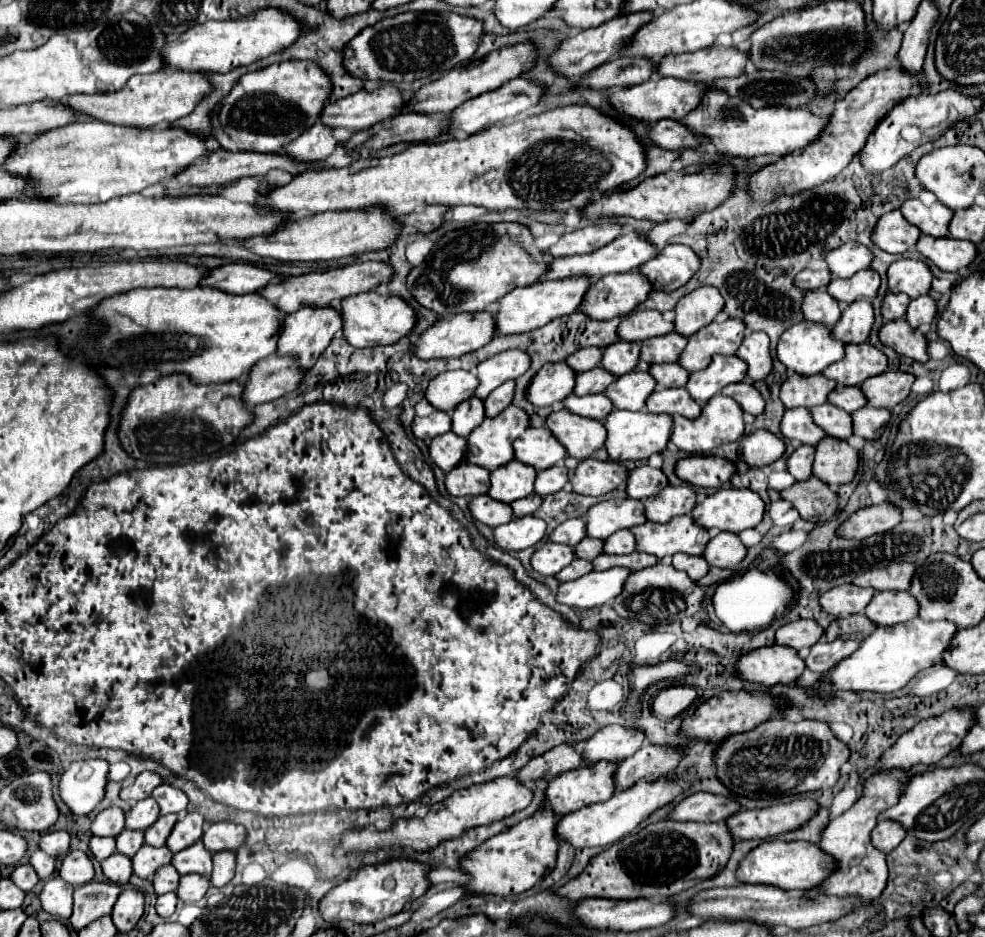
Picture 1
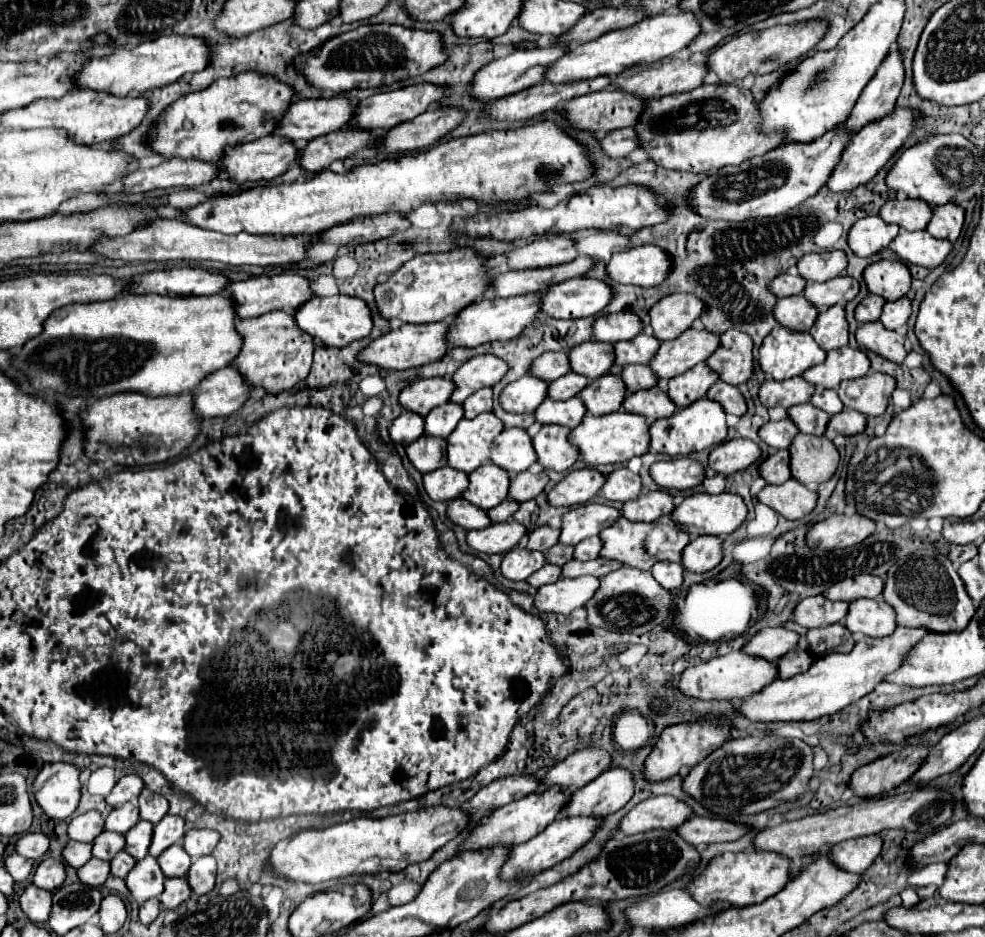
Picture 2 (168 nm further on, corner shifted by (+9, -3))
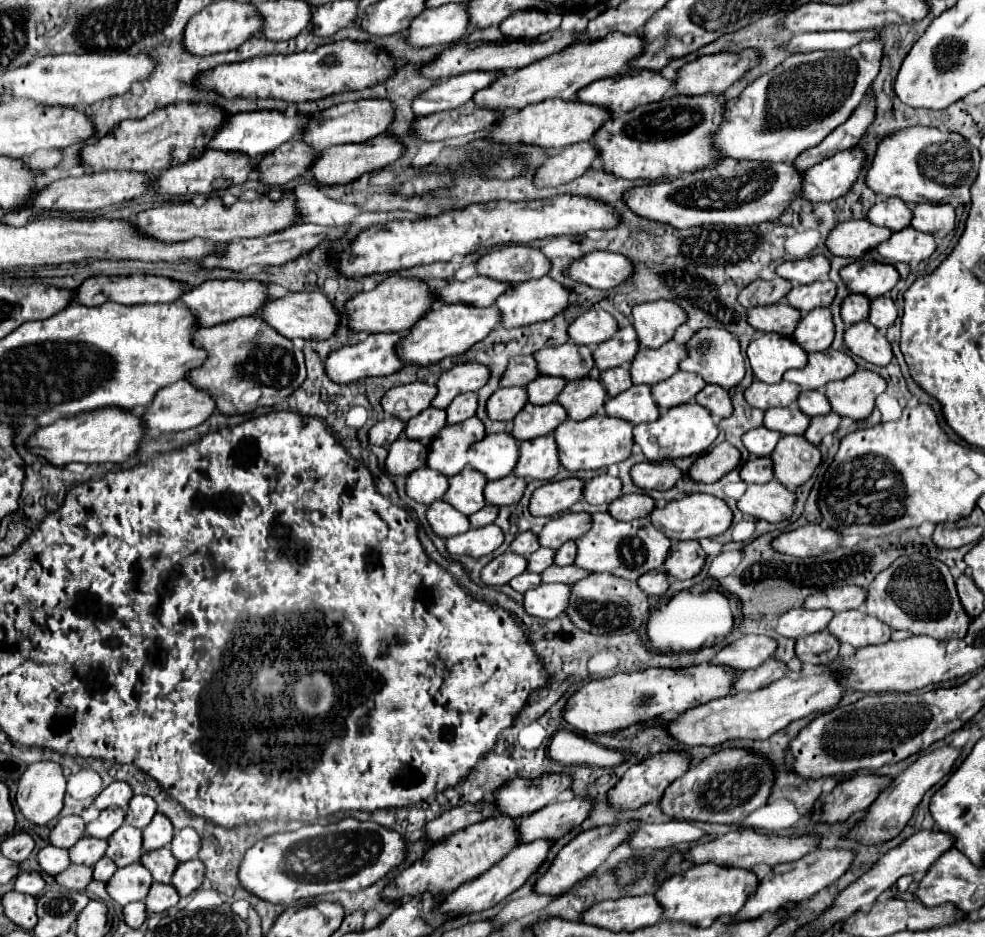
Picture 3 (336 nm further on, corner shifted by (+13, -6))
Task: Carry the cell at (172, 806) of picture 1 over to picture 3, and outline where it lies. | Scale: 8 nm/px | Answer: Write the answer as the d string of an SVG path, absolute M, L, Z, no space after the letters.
M133 795L129 801L129 809L125 813L125 821L137 829L143 829L155 815L157 803L149 795Z

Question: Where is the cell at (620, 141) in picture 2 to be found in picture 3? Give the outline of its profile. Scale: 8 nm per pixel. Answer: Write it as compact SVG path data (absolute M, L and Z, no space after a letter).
M589 141L567 145L563 151L551 155L537 171L535 185L537 187L559 187L583 175L591 163L597 159L597 149Z

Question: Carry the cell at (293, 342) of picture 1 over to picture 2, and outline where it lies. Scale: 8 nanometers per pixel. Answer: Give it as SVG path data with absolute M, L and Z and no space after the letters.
M269 312L259 318L247 318L237 320L237 330L243 334L245 344L241 354L235 358L233 366L239 368L239 372L253 384L263 386L267 392L277 394L283 390L293 388L297 382L307 378L311 360L313 360L313 338L301 328L297 328L293 314L289 312Z

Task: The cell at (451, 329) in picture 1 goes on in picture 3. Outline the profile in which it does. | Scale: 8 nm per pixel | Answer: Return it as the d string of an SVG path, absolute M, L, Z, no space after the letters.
M377 333L377 335L369 335L365 341L353 345L353 347L347 347L347 345L339 347L339 349L335 349L327 355L325 373L335 383L353 383L353 381L359 381L359 379L365 379L365 377L393 375L395 371L399 371L405 365L395 353L397 341L399 341L397 333Z

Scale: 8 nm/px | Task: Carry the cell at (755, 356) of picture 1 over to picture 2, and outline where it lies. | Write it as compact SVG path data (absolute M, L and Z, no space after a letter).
M727 330L721 334L721 348L709 356L707 364L721 374L721 380L739 386L753 374L753 340L739 330Z

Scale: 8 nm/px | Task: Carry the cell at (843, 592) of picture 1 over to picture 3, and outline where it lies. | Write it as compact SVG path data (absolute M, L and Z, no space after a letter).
M799 607L799 609L791 609L785 615L781 615L777 619L775 631L777 631L777 635L799 639L809 633L823 631L829 625L831 617L833 617L833 611L829 611L829 609L807 611L803 607Z

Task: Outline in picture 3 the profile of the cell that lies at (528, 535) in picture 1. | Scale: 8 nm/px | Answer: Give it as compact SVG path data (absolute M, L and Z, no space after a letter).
M487 525L481 529L469 529L463 535L449 537L445 541L447 553L451 555L471 555L483 557L493 553L503 543L503 531L497 525Z

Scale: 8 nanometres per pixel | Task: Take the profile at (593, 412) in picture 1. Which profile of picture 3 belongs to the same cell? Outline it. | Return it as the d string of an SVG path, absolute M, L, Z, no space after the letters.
M527 403L513 419L511 435L517 441L537 439L541 435L553 433L565 419L567 419L567 413L559 403L547 403L547 405Z

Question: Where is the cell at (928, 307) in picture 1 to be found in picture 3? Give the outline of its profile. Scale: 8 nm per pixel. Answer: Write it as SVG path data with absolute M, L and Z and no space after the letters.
M881 295L877 299L871 299L869 307L869 323L877 329L887 329L897 319L897 307L889 295Z

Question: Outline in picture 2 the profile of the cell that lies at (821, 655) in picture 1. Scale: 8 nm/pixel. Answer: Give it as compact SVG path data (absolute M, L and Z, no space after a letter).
M793 650L787 656L779 660L779 676L781 678L791 678L795 674L801 674L813 664L815 656L809 650Z

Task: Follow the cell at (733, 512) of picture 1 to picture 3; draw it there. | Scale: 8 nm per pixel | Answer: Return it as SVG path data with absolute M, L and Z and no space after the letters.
M693 493L685 495L681 499L669 501L665 507L655 507L649 513L649 519L653 527L657 527L661 533L669 535L671 541L683 541L683 539L703 539L703 537L717 537L725 533L733 521L731 509L717 497L713 495L703 495L703 493Z

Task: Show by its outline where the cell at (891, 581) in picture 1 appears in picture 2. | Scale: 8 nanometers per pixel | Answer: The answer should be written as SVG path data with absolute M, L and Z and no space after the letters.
M859 574L855 578L845 578L837 584L833 584L825 592L825 598L845 600L845 602L853 602L853 600L859 600L859 598L881 598L881 588L885 588L883 582L885 580L881 576Z

